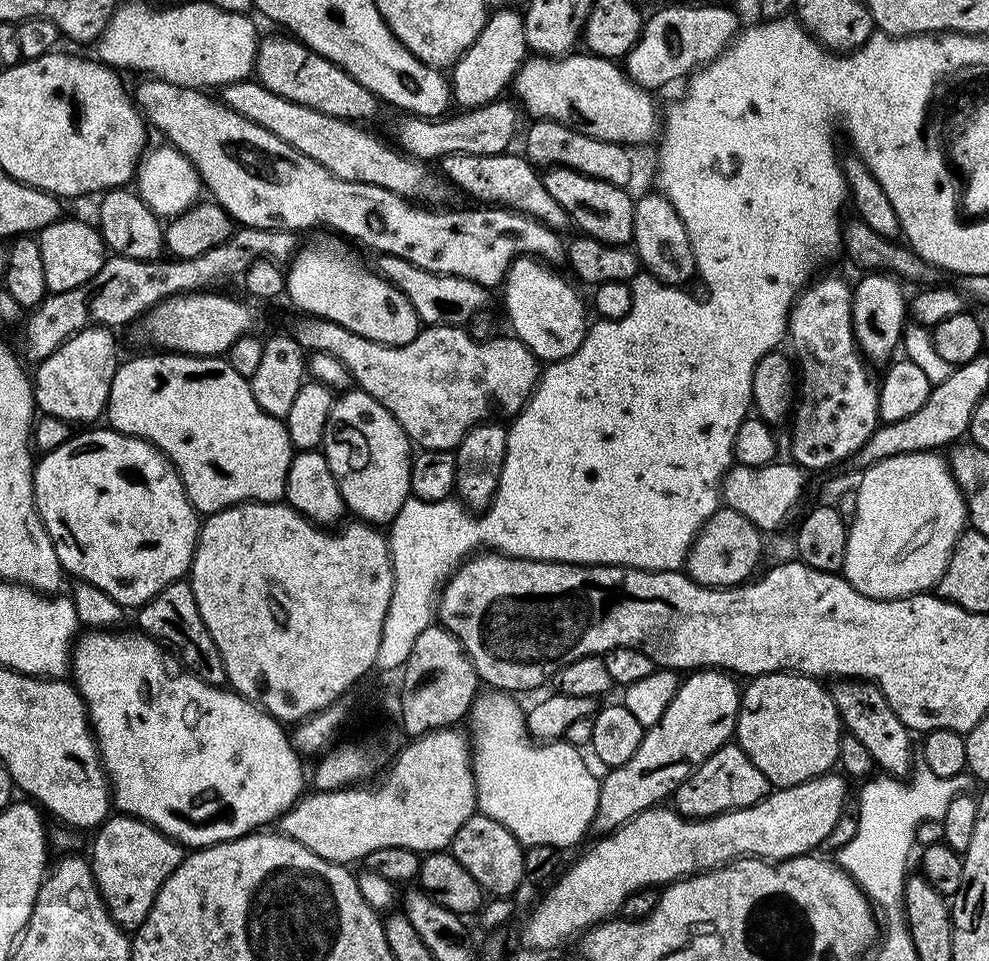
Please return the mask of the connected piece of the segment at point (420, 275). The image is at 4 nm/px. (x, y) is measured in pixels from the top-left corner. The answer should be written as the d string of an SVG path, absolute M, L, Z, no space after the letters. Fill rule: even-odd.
M382 254L377 257L377 273L393 283L410 300L421 321L428 326L434 324L451 324L462 326L473 321L490 296L489 291L472 279L457 276L439 275L436 272L414 267L412 263L396 255Z

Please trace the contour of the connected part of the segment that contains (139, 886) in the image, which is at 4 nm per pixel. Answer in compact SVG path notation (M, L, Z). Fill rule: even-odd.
M111 815L95 831L89 864L108 913L121 929L135 932L146 920L158 890L184 857L183 845L136 816Z

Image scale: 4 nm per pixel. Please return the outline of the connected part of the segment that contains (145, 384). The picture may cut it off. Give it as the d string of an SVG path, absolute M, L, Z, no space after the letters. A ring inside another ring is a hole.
M163 354L164 356L136 356L133 360L126 359L119 365L113 380L116 388L110 386L108 404L106 409L107 423L116 431L127 436L137 436L138 439L153 444L159 452L171 460L180 475L182 486L190 498L190 502L196 507L197 513L211 514L221 512L223 508L232 508L235 504L249 502L276 502L284 496L284 488L287 482L287 470L294 455L294 449L290 442L290 434L286 430L283 420L274 418L254 402L254 394L248 385L249 377L238 374L234 366L228 364L227 359L218 356L190 356L187 354Z

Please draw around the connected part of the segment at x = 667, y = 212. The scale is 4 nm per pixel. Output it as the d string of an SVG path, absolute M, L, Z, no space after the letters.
M652 190L649 196L639 197L636 200L632 244L641 265L653 280L661 280L669 286L684 286L691 276L697 275L694 250L690 246L686 226L674 206L665 196L661 196L659 191Z

